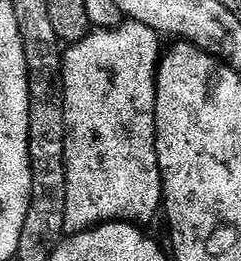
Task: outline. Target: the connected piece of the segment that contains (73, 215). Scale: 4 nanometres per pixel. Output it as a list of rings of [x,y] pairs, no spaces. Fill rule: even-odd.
[[[130,20],[127,25],[121,25],[118,29],[101,29],[90,31],[86,37],[64,50],[63,82],[65,89],[65,114],[69,124],[69,146],[67,147],[67,179],[69,190],[67,191],[67,215],[65,227],[70,234],[83,233],[90,227],[96,227],[110,221],[127,221],[130,223],[146,223],[163,209],[165,195],[165,183],[161,180],[161,168],[157,158],[157,67],[163,56],[161,49],[162,38],[151,27],[141,25],[137,21]]]

